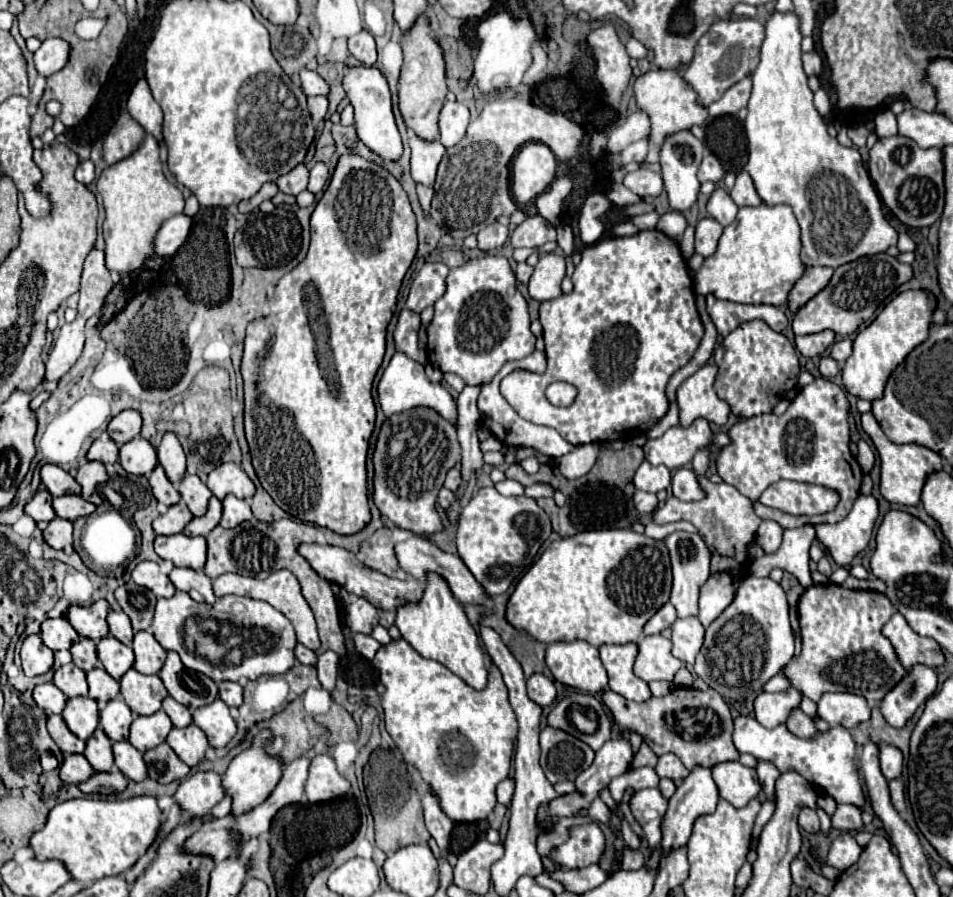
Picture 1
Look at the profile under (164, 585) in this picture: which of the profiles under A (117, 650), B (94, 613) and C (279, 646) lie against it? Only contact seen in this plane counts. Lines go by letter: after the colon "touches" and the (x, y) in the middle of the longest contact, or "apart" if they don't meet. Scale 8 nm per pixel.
A: apart
B: apart
C: touches (167, 597)

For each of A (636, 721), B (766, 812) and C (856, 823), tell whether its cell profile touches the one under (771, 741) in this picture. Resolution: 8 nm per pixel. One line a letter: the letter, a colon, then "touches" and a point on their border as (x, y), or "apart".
A: touches (732, 740)
B: apart
C: touches (850, 804)

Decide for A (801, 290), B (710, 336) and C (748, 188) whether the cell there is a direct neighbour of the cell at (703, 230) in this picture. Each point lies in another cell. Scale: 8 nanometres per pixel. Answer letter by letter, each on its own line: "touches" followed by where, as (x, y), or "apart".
A: apart
B: apart
C: apart

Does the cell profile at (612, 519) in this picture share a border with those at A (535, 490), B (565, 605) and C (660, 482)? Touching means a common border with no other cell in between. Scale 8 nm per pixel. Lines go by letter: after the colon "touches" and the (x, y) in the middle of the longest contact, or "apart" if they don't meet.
A: touches (541, 482)
B: touches (596, 529)
C: touches (634, 474)

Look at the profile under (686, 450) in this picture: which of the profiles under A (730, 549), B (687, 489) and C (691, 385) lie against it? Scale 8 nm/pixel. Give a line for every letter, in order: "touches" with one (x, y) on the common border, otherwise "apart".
A: touches (696, 452)
B: touches (681, 467)
C: touches (693, 421)

